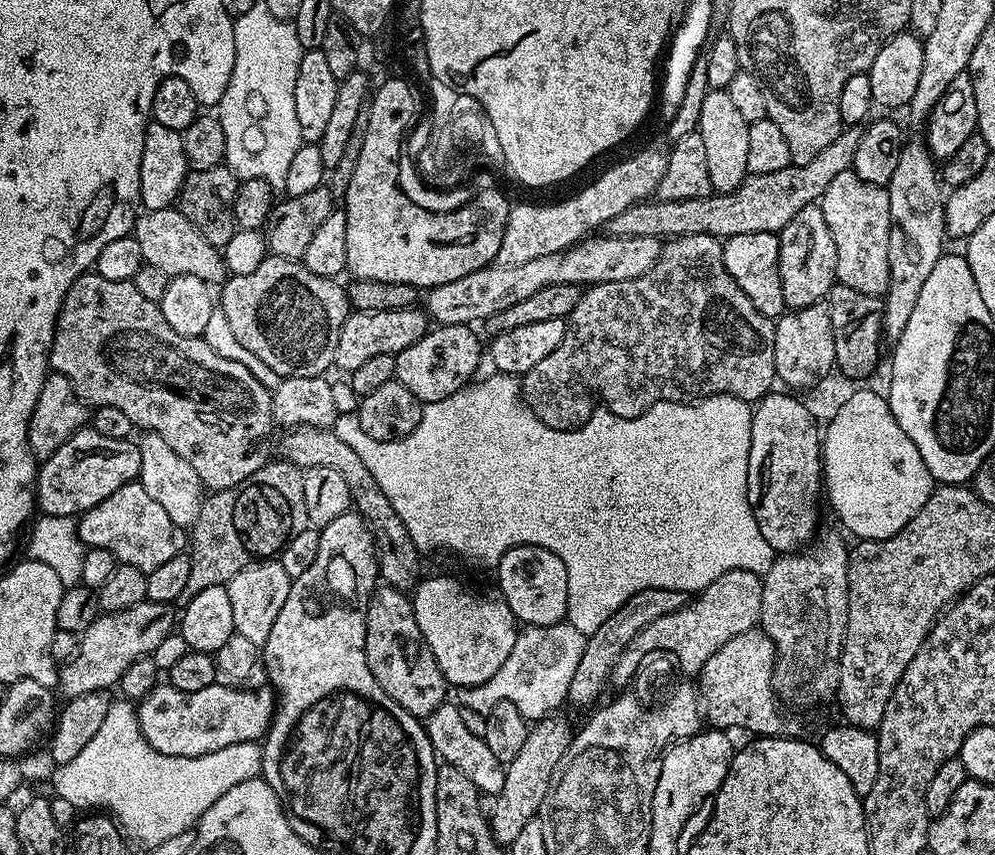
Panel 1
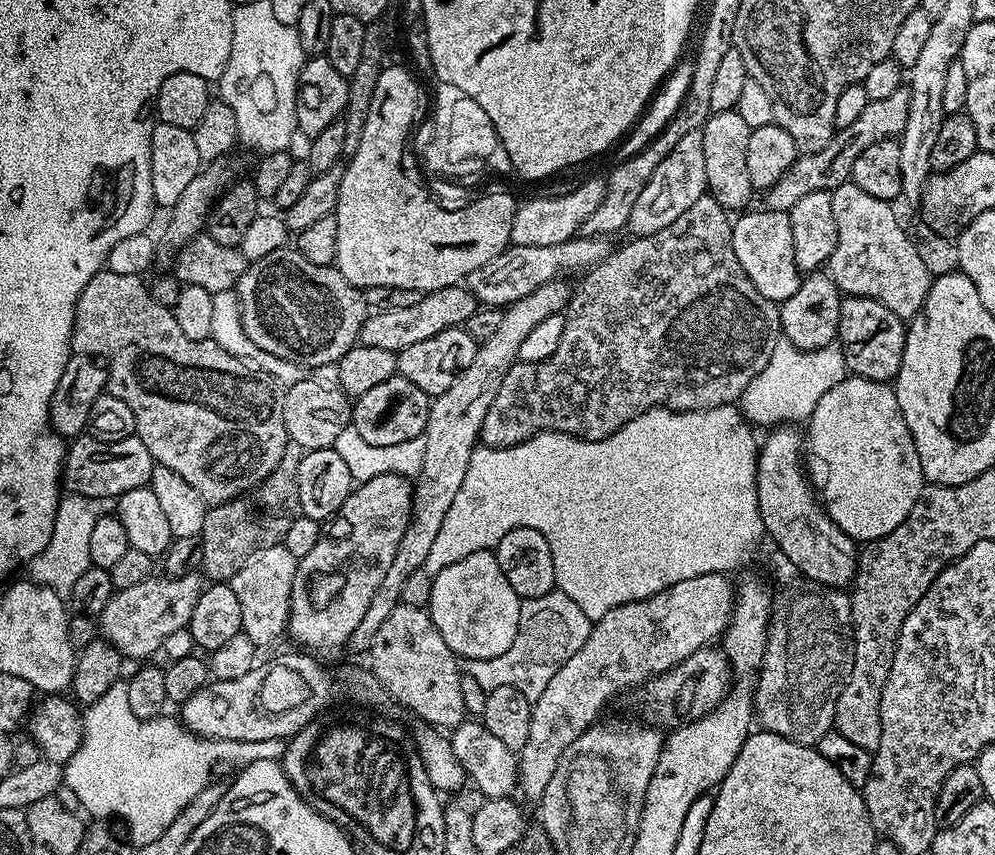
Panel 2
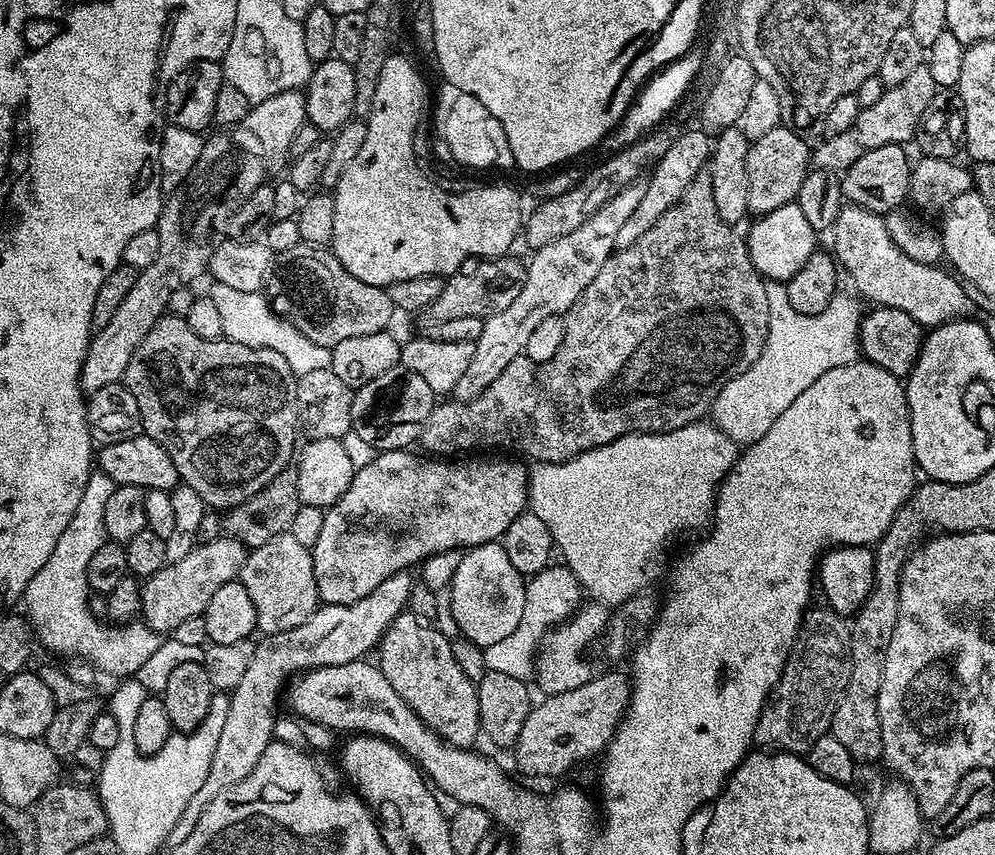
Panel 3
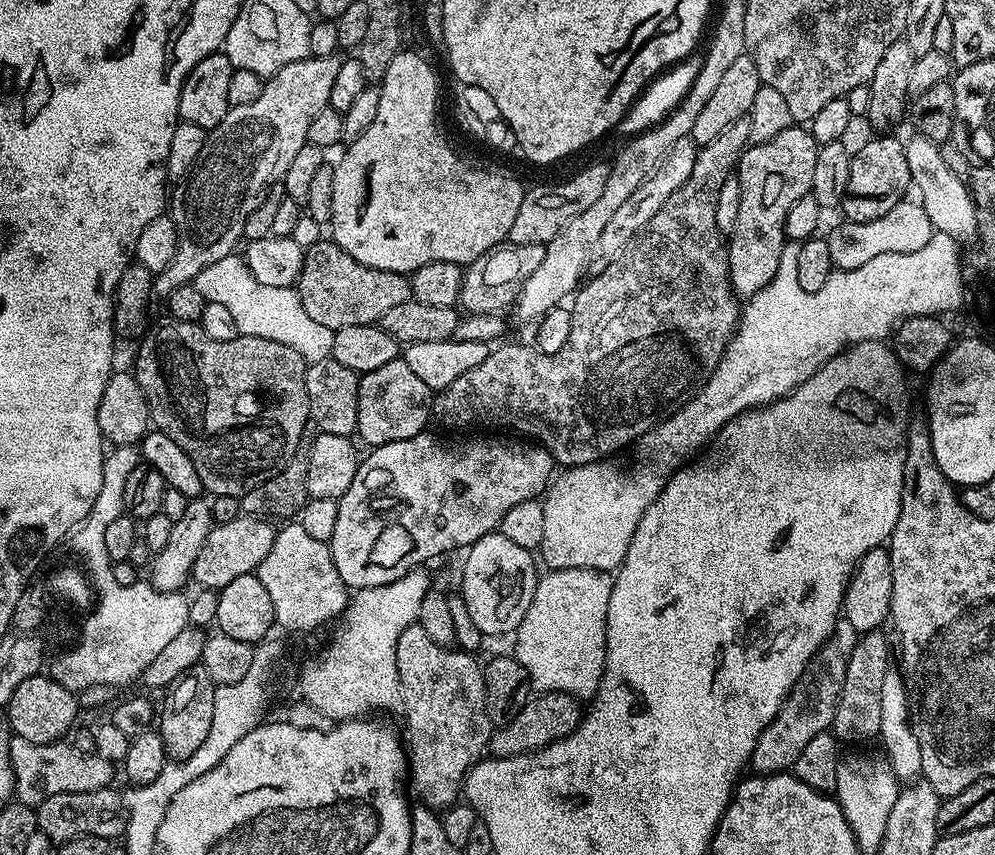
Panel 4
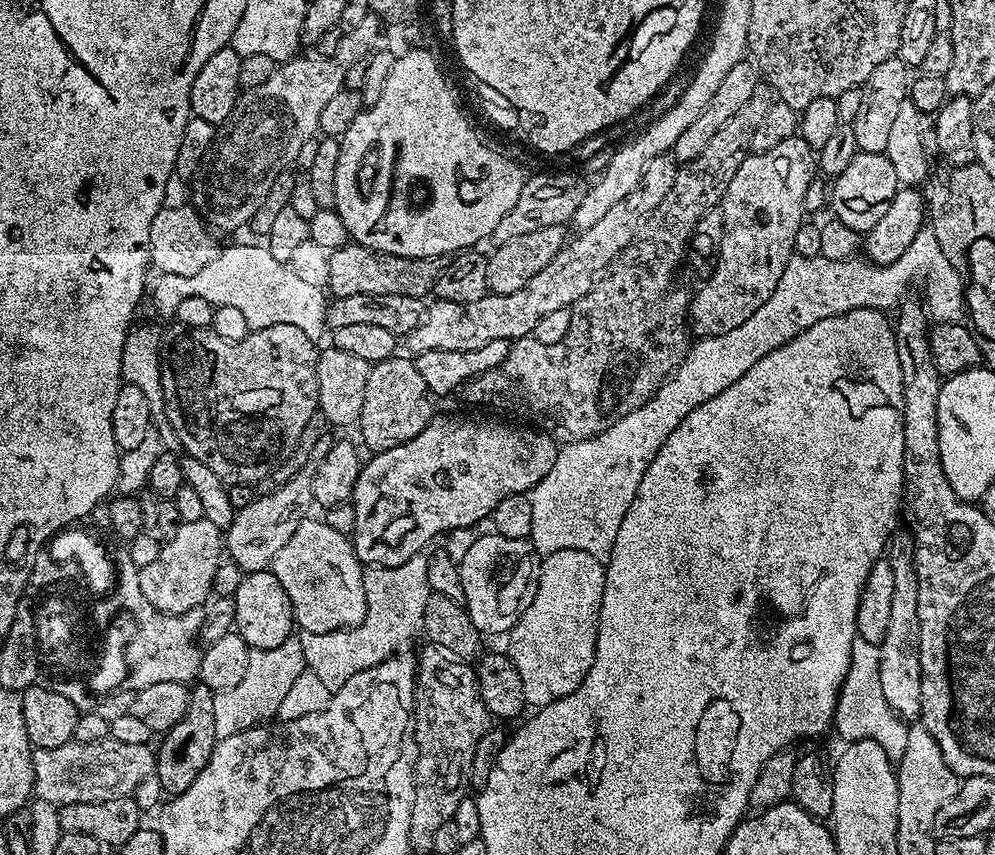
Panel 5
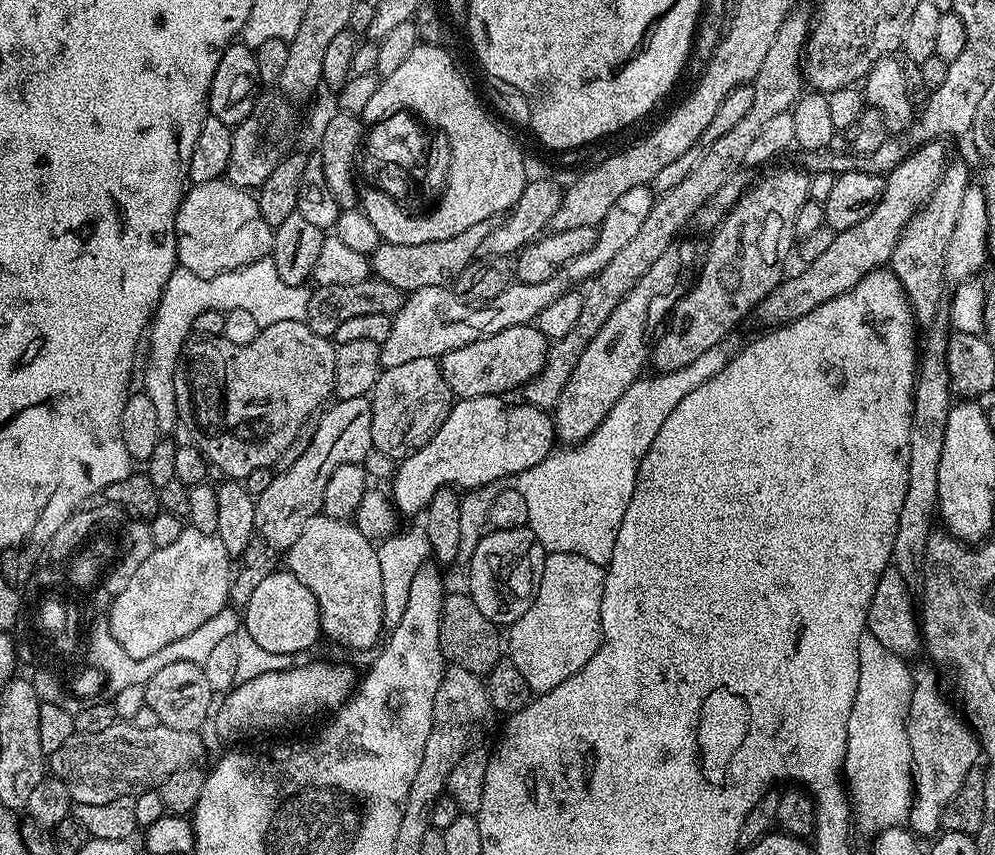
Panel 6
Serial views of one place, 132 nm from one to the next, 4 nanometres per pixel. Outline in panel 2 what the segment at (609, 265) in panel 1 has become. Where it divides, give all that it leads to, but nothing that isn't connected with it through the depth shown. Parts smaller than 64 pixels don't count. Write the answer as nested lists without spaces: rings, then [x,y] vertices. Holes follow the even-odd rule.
[[[582,236],[566,242],[558,242],[554,246],[518,246],[512,244],[504,249],[502,254],[490,258],[486,266],[478,266],[474,274],[470,274],[466,281],[466,287],[481,305],[503,309],[509,304],[526,298],[526,294],[532,294],[551,280],[559,280],[567,277],[567,272],[583,274],[590,268],[601,264],[610,253],[609,241],[602,236]]]

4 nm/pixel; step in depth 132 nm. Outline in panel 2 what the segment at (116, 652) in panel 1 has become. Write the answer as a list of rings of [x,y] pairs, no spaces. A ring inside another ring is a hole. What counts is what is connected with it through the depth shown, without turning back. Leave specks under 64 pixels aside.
[[[195,571],[182,577],[153,574],[138,582],[138,586],[113,591],[110,602],[106,602],[106,610],[102,610],[98,617],[99,631],[121,657],[140,660],[136,662],[155,657],[152,655],[161,651],[171,633],[187,628],[202,591],[199,579],[201,577]]]

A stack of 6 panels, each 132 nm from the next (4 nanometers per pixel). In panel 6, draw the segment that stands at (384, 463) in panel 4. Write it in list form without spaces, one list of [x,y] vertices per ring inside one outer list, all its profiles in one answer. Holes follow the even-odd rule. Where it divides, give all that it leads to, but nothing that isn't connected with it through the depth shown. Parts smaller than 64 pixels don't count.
[[[475,396],[465,400],[457,399],[446,414],[442,426],[430,438],[426,446],[417,452],[403,457],[396,468],[396,477],[392,480],[392,499],[397,513],[401,517],[423,513],[439,488],[451,486],[457,490],[484,490],[487,484],[495,480],[514,478],[527,468],[538,466],[549,456],[557,443],[556,430],[552,427],[551,415],[543,408],[535,408],[527,402],[507,404],[500,396]]]

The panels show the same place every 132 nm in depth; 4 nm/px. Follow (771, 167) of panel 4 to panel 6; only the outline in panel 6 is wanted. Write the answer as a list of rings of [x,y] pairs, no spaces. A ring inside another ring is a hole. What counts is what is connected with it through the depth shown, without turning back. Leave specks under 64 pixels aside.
[[[775,168],[753,188],[752,185],[745,187],[740,199],[724,214],[724,219],[711,233],[712,241],[708,244],[708,252],[706,248],[703,253],[695,283],[672,307],[671,317],[659,333],[650,353],[651,367],[656,367],[653,369],[657,373],[682,370],[682,366],[690,366],[694,358],[706,354],[710,346],[724,344],[732,328],[738,327],[748,315],[751,317],[756,307],[770,294],[770,290],[774,290],[785,279],[784,263],[788,260],[788,251],[794,248],[794,217],[809,199],[810,176],[796,168]]]

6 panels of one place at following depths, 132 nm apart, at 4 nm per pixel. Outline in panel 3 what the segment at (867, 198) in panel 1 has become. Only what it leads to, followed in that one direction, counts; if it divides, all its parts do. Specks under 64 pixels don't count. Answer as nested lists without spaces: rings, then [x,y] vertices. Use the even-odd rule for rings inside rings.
[[[857,204],[841,207],[830,235],[830,248],[839,267],[848,271],[853,286],[857,288],[855,291],[865,301],[873,300],[871,303],[876,306],[906,310],[910,318],[928,330],[957,318],[977,315],[975,302],[964,293],[965,285],[951,271],[943,272],[943,267],[914,262],[910,254],[898,250],[894,238],[888,233],[888,221],[881,213],[860,208]]]

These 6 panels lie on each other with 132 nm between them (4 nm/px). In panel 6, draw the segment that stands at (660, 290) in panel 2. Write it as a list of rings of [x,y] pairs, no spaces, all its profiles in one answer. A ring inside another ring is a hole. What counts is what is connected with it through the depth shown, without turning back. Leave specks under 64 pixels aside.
[[[799,10],[793,11],[784,19],[778,30],[778,38],[774,38],[758,74],[752,79],[754,103],[750,105],[750,114],[745,114],[726,135],[716,139],[714,146],[705,148],[702,158],[698,158],[698,166],[694,166],[694,170],[686,174],[683,182],[678,182],[678,186],[659,193],[653,199],[650,215],[646,217],[646,222],[642,222],[636,237],[627,246],[622,246],[622,250],[618,250],[618,254],[610,258],[608,265],[598,275],[587,281],[583,289],[582,314],[578,317],[574,330],[570,330],[566,338],[555,341],[549,347],[542,370],[530,383],[523,385],[523,399],[527,403],[535,408],[555,409],[566,382],[570,382],[570,374],[574,374],[574,366],[578,366],[582,350],[586,350],[594,334],[602,330],[602,322],[606,322],[606,318],[614,314],[614,306],[618,306],[618,302],[622,302],[622,298],[626,298],[628,291],[636,285],[638,278],[642,278],[642,274],[646,274],[646,270],[650,270],[650,266],[658,262],[662,250],[669,248],[683,233],[680,231],[686,224],[689,225],[696,211],[745,167],[744,159],[748,147],[758,135],[758,130],[762,130],[762,126],[768,124],[777,114],[791,112],[792,105],[802,91],[802,53],[804,45],[808,43],[809,31],[810,20]]]

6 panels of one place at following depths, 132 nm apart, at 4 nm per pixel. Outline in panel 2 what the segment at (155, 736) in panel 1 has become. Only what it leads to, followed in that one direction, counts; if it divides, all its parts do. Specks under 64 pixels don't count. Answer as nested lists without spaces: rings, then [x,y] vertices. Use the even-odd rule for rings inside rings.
[[[284,652],[281,656],[272,656],[265,664],[264,661],[257,663],[250,674],[242,674],[242,678],[212,680],[179,705],[179,719],[189,731],[212,741],[241,740],[244,744],[264,744],[267,740],[287,741],[301,732],[311,720],[317,719],[327,709],[324,707],[336,696],[336,684],[332,681],[331,674],[310,657],[313,655],[300,652]]]

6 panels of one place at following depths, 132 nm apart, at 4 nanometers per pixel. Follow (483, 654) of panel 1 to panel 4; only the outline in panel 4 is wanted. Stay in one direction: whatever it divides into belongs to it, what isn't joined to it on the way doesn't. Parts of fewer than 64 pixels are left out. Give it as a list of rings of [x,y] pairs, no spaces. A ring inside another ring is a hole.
[[[497,530],[478,538],[478,542],[467,549],[466,555],[464,573],[460,580],[458,576],[458,592],[464,597],[470,618],[474,618],[474,626],[478,626],[485,637],[515,633],[522,618],[526,618],[526,610],[530,610],[530,598],[534,598],[538,571],[533,553],[510,542],[510,538]]]

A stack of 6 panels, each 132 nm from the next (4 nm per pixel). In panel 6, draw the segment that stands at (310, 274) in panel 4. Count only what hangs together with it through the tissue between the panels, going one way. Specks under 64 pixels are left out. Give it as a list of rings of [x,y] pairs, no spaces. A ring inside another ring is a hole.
[[[493,221],[477,222],[462,234],[454,234],[454,238],[442,238],[442,242],[422,242],[422,246],[398,246],[397,244],[380,243],[370,254],[370,272],[382,282],[390,282],[390,286],[398,286],[405,294],[422,290],[422,286],[451,285],[466,270],[466,266],[477,259],[480,243],[486,234],[490,234]]]

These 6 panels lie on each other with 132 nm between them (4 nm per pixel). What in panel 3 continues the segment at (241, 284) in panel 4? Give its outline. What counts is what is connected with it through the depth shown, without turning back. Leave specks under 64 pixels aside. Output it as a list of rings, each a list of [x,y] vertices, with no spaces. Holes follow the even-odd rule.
[[[213,283],[211,285],[210,295],[222,317],[222,330],[227,339],[238,342],[242,346],[250,346],[251,348],[269,348],[278,354],[282,354],[282,358],[286,358],[286,362],[290,362],[290,370],[295,372],[297,377],[302,374],[310,374],[310,370],[322,370],[323,368],[331,368],[332,366],[332,349],[318,346],[318,342],[310,342],[310,338],[306,338],[306,334],[302,334],[291,320],[280,315],[279,311],[264,297],[263,291],[247,292],[246,290],[234,290],[234,286],[226,286],[225,284]]]

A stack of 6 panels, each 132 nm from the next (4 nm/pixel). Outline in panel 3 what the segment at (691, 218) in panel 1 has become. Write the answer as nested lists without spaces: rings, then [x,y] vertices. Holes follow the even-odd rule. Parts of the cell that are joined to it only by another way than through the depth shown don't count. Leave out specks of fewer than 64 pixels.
[[[927,63],[920,64],[918,70],[913,70],[907,78],[898,82],[898,86],[885,88],[882,98],[878,98],[874,106],[861,108],[850,130],[842,130],[842,134],[824,138],[817,148],[815,145],[810,152],[811,167],[822,172],[843,174],[850,166],[854,166],[854,162],[858,162],[858,158],[862,158],[862,154],[878,150],[878,146],[907,145],[915,137],[920,119],[937,91]]]

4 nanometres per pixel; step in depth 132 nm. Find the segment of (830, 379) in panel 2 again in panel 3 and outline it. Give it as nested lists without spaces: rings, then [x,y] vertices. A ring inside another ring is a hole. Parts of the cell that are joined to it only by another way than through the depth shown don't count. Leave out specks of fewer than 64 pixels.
[[[769,283],[766,302],[770,302],[770,326],[766,346],[762,346],[762,354],[758,354],[758,362],[754,362],[750,370],[722,386],[712,404],[710,420],[739,446],[758,442],[758,438],[770,430],[778,414],[782,414],[782,410],[786,410],[786,406],[790,406],[806,386],[814,386],[814,382],[818,382],[826,370],[834,370],[834,366],[846,366],[861,359],[862,307],[861,301],[852,296],[838,294],[822,314],[811,316],[790,306],[788,290],[783,283]]]

